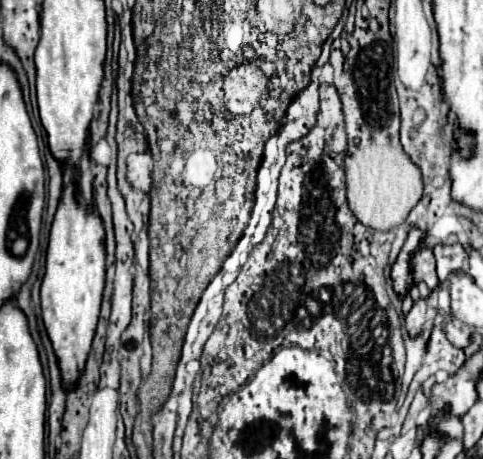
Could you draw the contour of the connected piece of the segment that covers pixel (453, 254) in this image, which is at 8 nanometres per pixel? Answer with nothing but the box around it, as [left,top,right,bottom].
[434,246,466,280]

